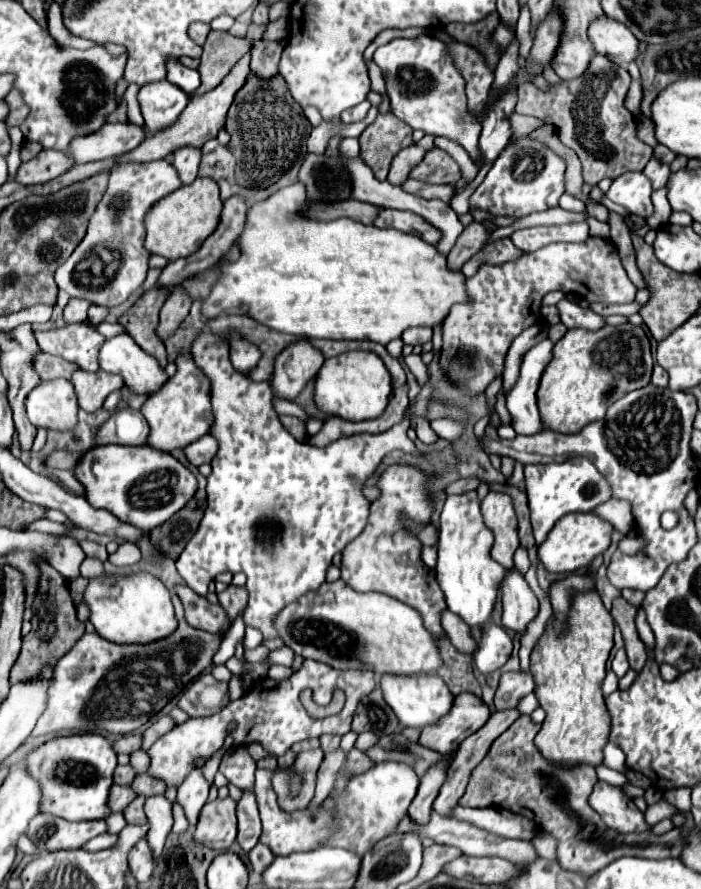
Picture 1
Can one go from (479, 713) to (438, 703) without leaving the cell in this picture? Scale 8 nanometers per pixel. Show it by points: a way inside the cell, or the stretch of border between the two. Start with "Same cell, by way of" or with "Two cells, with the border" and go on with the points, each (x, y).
Two cells, with the border (418, 731), (421, 731), (429, 724), (435, 723), (440, 717), (444, 717), (452, 708), (455, 696)

